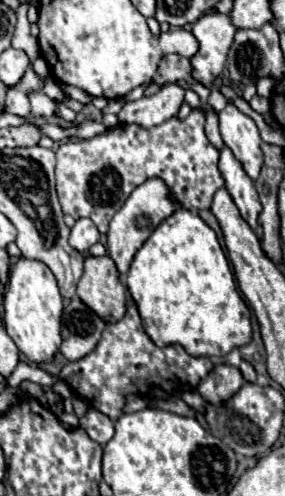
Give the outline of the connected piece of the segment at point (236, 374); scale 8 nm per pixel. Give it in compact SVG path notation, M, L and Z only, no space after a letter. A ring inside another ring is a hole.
M222 362L216 364L206 378L200 380L198 392L206 402L224 402L224 398L230 398L242 384L244 376L240 374L240 370Z

